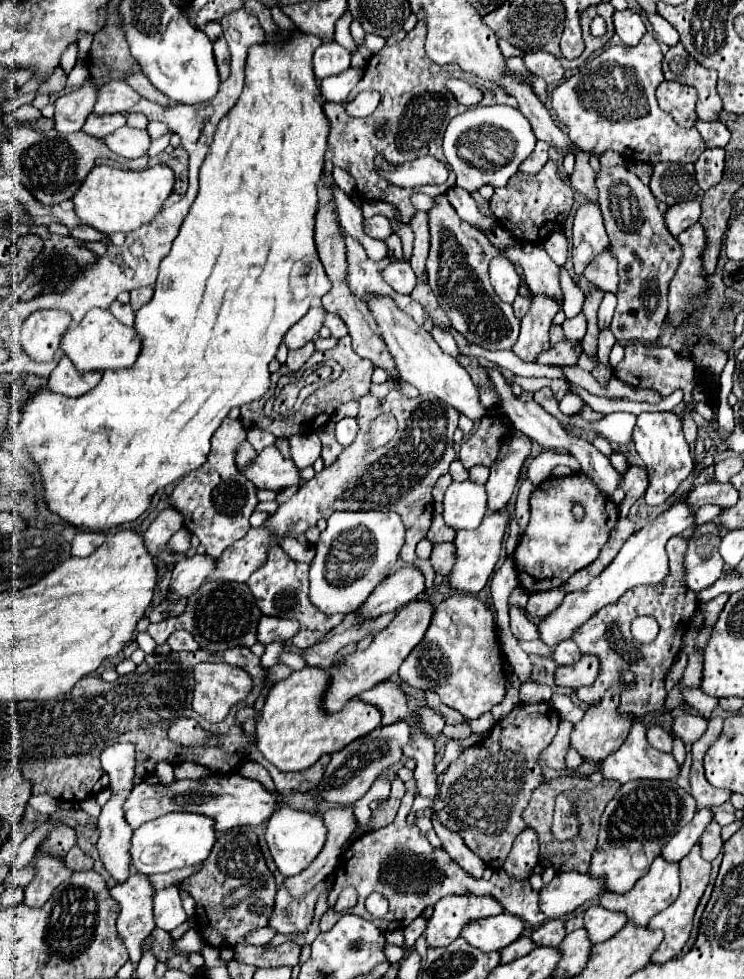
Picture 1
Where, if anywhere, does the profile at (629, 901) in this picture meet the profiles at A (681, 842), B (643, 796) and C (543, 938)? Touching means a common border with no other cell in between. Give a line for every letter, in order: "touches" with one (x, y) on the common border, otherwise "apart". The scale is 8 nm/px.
A: touches (667, 861)
B: touches (636, 880)
C: apart

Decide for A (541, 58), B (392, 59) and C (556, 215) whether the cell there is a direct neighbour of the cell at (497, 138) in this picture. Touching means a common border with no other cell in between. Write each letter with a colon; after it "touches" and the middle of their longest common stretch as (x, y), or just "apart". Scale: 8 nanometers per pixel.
A: apart
B: touches (444, 132)
C: touches (507, 181)

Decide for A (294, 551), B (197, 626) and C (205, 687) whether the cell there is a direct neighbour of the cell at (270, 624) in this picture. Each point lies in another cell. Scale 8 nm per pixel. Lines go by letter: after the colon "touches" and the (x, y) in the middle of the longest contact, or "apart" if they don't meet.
A: apart
B: touches (256, 628)
C: apart

